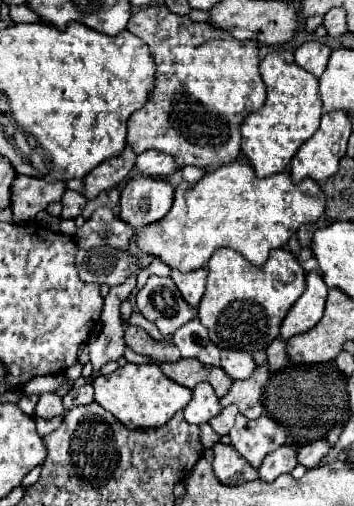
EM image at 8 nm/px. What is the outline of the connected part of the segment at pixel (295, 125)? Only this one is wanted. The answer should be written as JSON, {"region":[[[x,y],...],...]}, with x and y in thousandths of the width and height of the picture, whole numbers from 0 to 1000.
{"region":[[[799,95],[766,99],[737,119],[737,150],[754,166],[754,198],[726,221],[709,221],[686,237],[681,296],[703,312],[720,344],[732,352],[754,352],[766,344],[816,336],[822,312],[845,289],[895,261],[907,237],[907,190],[895,154],[839,130],[828,103]]]}

